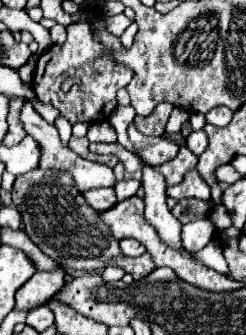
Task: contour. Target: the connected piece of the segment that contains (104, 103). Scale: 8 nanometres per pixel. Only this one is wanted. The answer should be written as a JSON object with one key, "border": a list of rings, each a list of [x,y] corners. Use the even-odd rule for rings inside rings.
{"border":[[[88,23],[68,25],[68,39],[62,45],[52,45],[38,57],[36,75],[32,81],[32,89],[42,103],[54,105],[62,117],[74,123],[100,123],[108,121],[112,111],[116,109],[116,93],[126,87],[132,79],[132,71],[128,67],[118,67],[112,59],[108,59],[106,49],[92,39]],[[72,77],[76,83],[68,93],[62,91],[62,83]]]}

